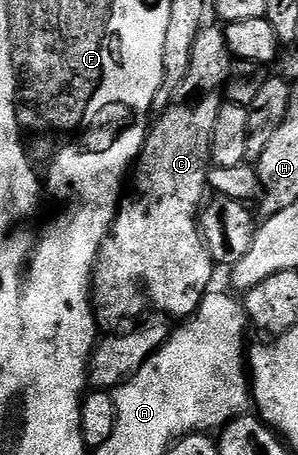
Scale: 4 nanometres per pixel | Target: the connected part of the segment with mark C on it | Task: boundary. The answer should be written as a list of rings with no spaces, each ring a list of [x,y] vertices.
[[[207,24],[196,35],[196,43],[192,43],[192,63],[188,67],[188,75],[174,92],[174,100],[169,107],[157,118],[158,122],[149,126],[146,144],[132,169],[134,182],[130,185],[130,194],[121,198],[118,215],[98,249],[92,278],[92,304],[99,326],[134,321],[144,316],[149,309],[155,309],[166,317],[189,319],[211,288],[210,280],[214,277],[216,262],[210,257],[206,242],[202,239],[199,217],[208,194],[212,127],[216,127],[216,115],[220,115],[226,82],[230,80],[232,68],[226,34],[217,24],[214,25]]]

